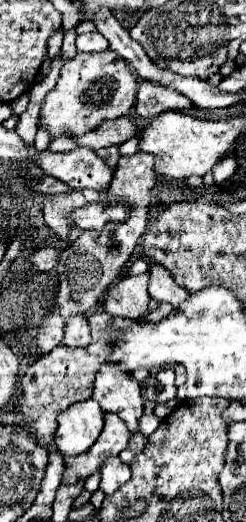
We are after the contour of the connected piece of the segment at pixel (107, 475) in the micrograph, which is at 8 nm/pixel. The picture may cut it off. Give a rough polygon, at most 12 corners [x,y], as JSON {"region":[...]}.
{"region":[[120,457],[104,463],[100,489],[112,495],[130,481],[130,467]]}

